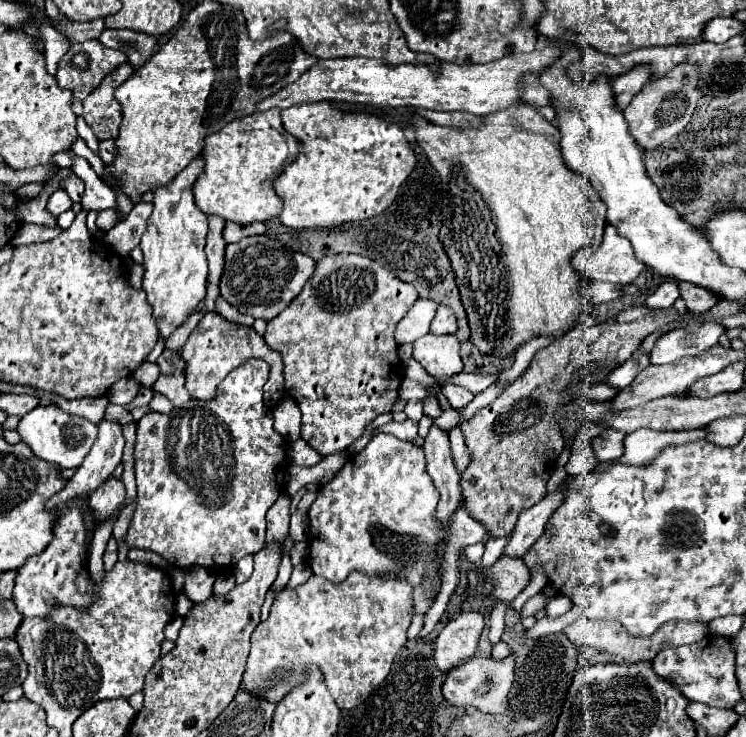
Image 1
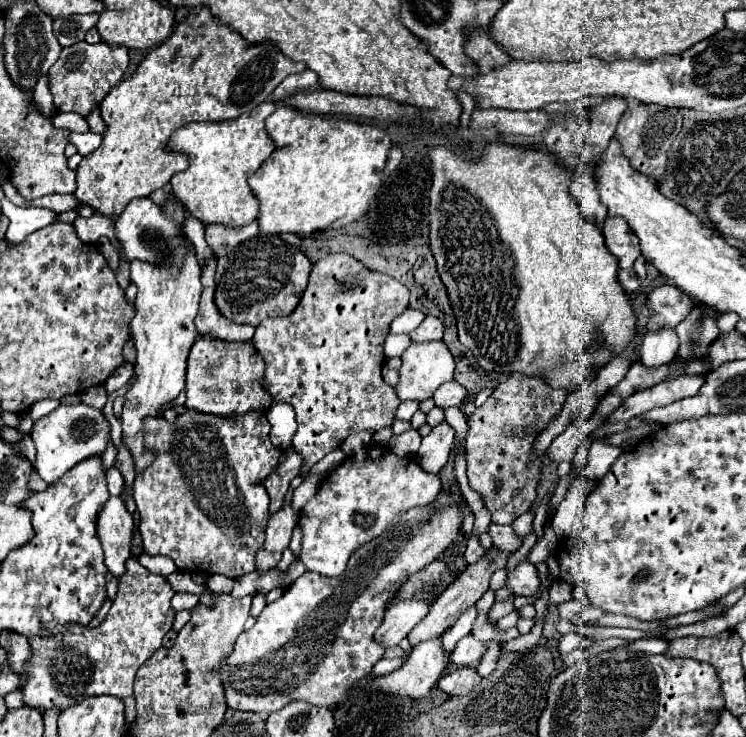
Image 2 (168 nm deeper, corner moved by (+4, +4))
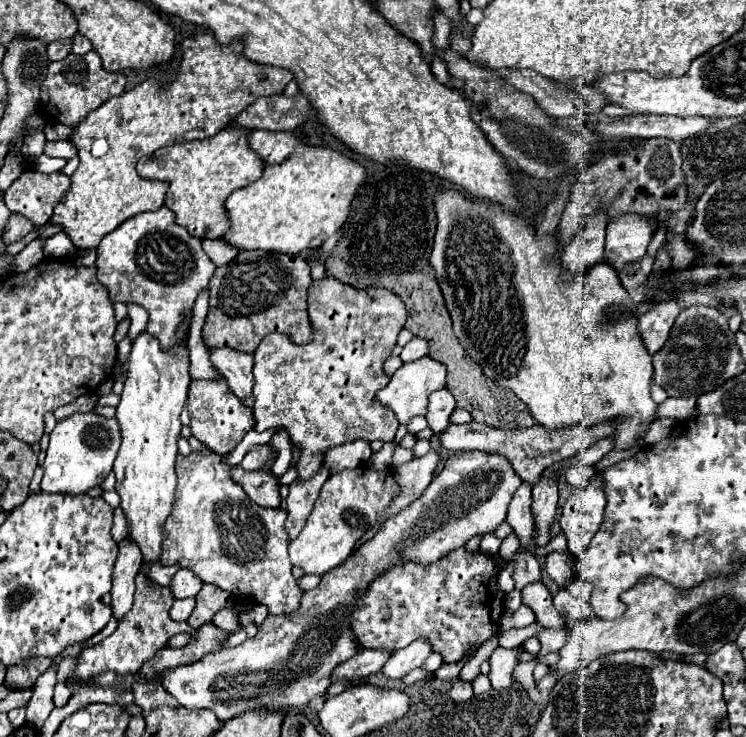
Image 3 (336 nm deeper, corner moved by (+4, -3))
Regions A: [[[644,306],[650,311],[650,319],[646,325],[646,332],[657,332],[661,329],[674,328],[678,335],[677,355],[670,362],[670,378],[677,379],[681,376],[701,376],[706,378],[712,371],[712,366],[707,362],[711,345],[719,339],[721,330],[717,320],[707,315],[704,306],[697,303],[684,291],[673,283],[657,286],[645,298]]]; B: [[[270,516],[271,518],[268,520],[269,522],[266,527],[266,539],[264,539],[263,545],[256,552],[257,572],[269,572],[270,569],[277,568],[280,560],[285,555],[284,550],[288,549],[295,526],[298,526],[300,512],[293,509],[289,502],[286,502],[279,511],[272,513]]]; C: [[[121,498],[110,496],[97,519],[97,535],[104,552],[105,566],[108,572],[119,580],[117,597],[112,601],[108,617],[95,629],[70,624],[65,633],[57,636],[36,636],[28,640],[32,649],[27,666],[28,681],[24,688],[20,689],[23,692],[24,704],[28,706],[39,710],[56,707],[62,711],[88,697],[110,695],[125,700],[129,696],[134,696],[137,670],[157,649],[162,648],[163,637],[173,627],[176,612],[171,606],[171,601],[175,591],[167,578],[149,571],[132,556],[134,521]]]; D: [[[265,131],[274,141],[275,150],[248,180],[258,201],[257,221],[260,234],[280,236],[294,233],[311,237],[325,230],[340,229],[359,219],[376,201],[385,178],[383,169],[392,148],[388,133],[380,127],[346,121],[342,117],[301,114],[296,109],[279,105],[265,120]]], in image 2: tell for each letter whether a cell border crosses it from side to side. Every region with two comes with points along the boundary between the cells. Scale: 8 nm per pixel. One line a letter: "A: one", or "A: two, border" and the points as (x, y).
A: two, border (695, 301), (688, 313), (674, 328)
B: one
C: two, border (132, 556), (125, 562), (124, 575), (119, 580)
D: one

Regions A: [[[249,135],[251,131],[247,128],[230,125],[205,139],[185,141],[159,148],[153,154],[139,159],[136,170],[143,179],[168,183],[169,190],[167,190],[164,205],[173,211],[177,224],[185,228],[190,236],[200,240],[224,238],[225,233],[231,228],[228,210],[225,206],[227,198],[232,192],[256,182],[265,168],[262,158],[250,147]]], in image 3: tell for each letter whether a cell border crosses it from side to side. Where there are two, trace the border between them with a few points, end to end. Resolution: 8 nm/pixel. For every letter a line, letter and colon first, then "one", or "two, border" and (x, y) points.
A: one

